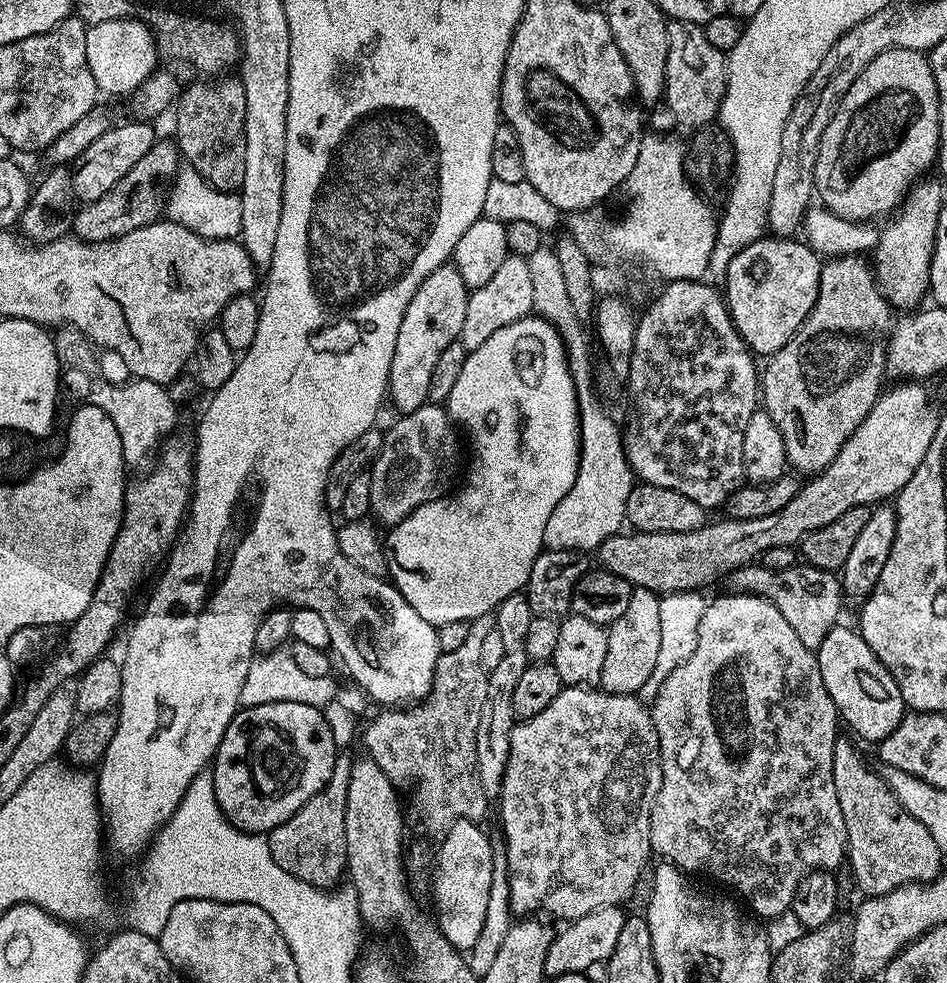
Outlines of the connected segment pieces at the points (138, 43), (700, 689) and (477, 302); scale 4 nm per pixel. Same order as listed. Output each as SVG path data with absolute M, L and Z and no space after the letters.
M111 20L98 22L88 28L86 62L101 93L109 92L112 96L127 97L157 71L156 59L158 59L156 38L152 35L151 28L140 20Z
M733 591L731 595L709 599L705 603L702 622L698 622L698 642L694 650L673 672L661 679L664 681L656 697L650 700L662 768L660 789L650 810L650 842L653 853L657 857L660 855L661 861L689 874L705 872L710 879L733 888L728 890L735 893L757 917L770 921L791 909L804 876L813 870L831 870L845 861L848 835L844 829L842 806L838 806L838 790L834 790L834 742L838 735L838 717L830 694L826 694L826 686L822 686L822 673L818 670L815 651L807 648L798 634L794 634L794 629L786 618L782 618L778 606L764 595L756 596L752 592Z
M510 254L499 266L498 272L486 285L473 289L468 296L466 317L460 331L460 341L467 352L478 350L490 334L529 315L532 307L532 287L527 257Z

